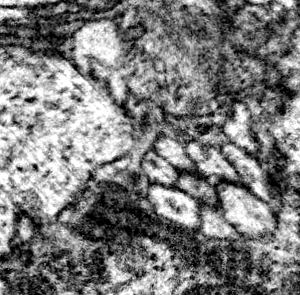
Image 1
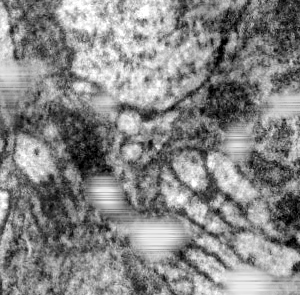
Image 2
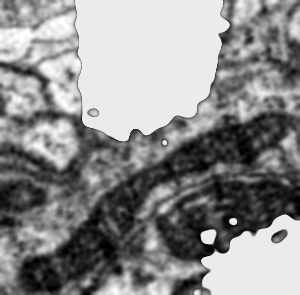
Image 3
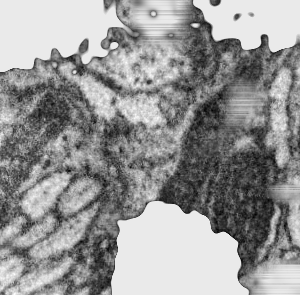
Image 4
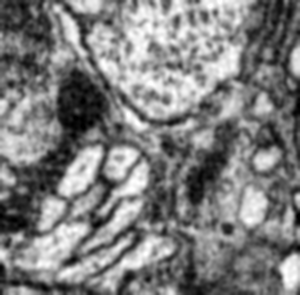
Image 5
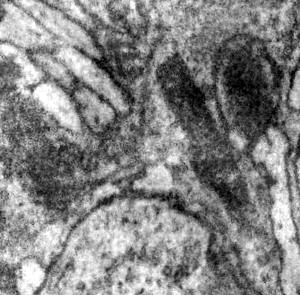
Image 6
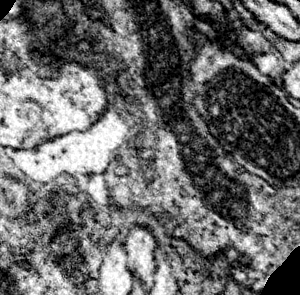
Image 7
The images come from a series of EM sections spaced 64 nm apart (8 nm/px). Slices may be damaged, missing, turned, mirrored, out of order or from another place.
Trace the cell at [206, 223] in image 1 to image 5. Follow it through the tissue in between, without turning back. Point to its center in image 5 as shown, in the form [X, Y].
[52, 210]

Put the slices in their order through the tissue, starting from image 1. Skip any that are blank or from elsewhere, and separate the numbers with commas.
1, 5, 2, 6, 4, 7, 3

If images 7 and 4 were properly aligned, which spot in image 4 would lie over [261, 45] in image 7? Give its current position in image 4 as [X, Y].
[299, 165]

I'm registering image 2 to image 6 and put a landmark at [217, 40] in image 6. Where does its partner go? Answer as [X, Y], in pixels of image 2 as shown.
[86, 258]

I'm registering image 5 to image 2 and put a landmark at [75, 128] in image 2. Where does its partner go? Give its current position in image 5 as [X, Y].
[224, 128]

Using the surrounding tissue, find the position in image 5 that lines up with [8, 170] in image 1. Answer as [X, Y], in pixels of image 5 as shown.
[142, 7]

